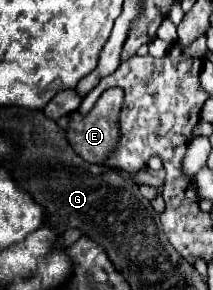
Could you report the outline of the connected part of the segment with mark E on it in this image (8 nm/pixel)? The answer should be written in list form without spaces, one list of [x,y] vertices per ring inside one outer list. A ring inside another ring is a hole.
[[[108,88],[106,92],[102,92],[102,96],[98,98],[98,102],[94,104],[94,108],[90,110],[88,116],[80,116],[78,112],[72,114],[70,124],[66,128],[68,140],[70,140],[72,148],[86,162],[104,164],[104,160],[112,154],[112,150],[116,150],[116,142],[120,140],[120,110],[122,110],[122,104],[124,104],[124,90],[122,88]]]

